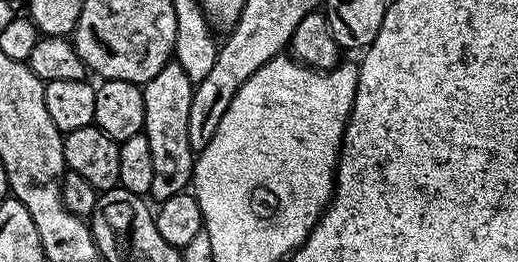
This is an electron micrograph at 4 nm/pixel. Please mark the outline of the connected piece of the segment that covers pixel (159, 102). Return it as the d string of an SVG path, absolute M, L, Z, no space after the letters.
M171 62L155 74L141 89L145 111L144 134L151 142L151 158L155 165L155 178L151 182L149 196L160 202L175 198L175 194L186 191L193 179L195 153L188 142L187 126L190 117L191 98L194 85L187 78L187 70Z

